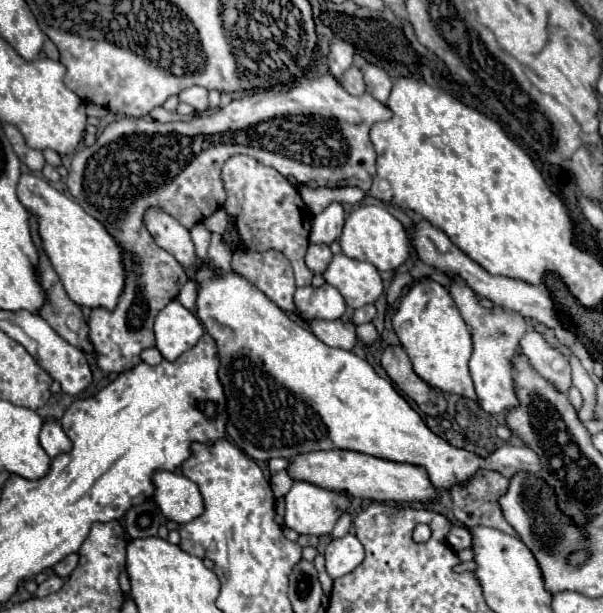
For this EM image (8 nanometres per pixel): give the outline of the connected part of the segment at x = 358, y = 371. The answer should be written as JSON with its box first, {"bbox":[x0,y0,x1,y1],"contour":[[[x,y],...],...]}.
{"bbox":[196,265,538,493],"contour":[[[204,265],[198,269],[196,273],[196,281],[200,283],[200,291],[198,291],[198,299],[196,299],[196,315],[200,319],[200,323],[204,325],[204,329],[216,339],[218,343],[218,355],[220,355],[220,369],[218,369],[218,377],[224,385],[224,391],[226,391],[226,399],[228,399],[228,425],[226,425],[226,431],[228,431],[228,437],[234,445],[238,445],[248,457],[256,459],[256,461],[268,461],[272,457],[284,457],[284,459],[290,459],[298,453],[308,453],[308,451],[320,451],[320,449],[350,449],[350,451],[358,451],[358,453],[366,453],[366,455],[372,455],[372,457],[378,457],[378,459],[386,459],[386,461],[396,461],[396,463],[408,463],[408,465],[420,465],[428,471],[428,477],[432,481],[432,487],[440,493],[440,491],[450,491],[454,485],[468,485],[468,481],[476,475],[476,471],[480,469],[488,469],[488,471],[498,471],[502,473],[504,477],[512,479],[518,471],[524,471],[524,473],[538,473],[538,457],[534,457],[534,453],[530,453],[530,449],[526,449],[524,445],[502,445],[498,447],[496,451],[492,451],[490,455],[482,457],[478,453],[472,453],[468,449],[462,449],[462,447],[454,447],[450,445],[446,439],[434,435],[430,431],[430,427],[422,421],[422,417],[410,407],[410,403],[392,387],[390,381],[386,381],[384,377],[380,377],[370,363],[366,363],[364,359],[352,355],[350,351],[344,351],[344,349],[334,349],[334,347],[328,347],[326,343],[322,343],[310,329],[306,329],[304,325],[300,325],[298,321],[290,319],[278,305],[274,305],[262,291],[254,289],[254,285],[250,285],[242,275],[238,273],[228,273],[224,275],[222,279],[212,279],[212,267],[210,265]]]}

